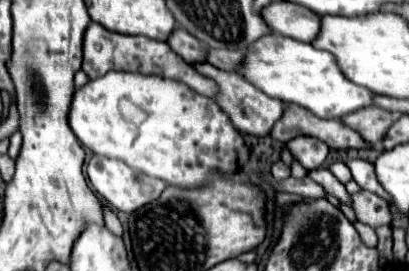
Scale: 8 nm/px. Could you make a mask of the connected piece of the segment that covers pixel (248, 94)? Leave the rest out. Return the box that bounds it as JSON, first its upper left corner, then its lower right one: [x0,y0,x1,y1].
[195,64,285,136]

